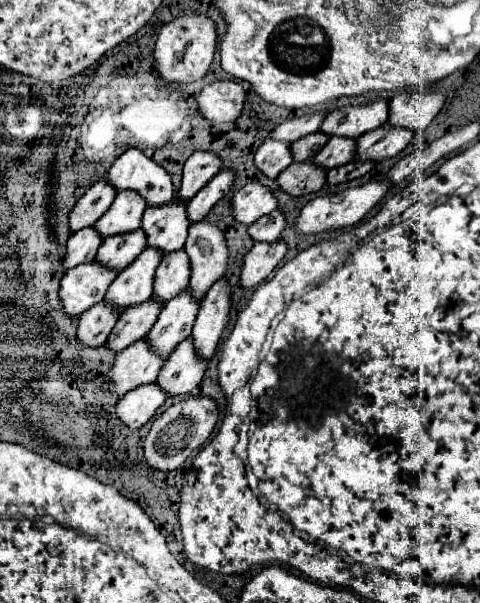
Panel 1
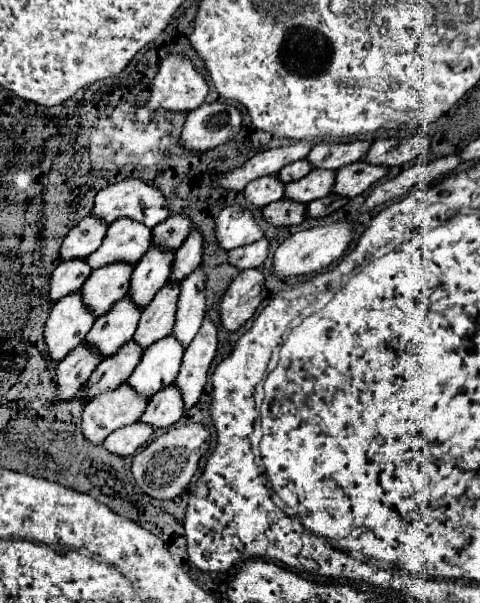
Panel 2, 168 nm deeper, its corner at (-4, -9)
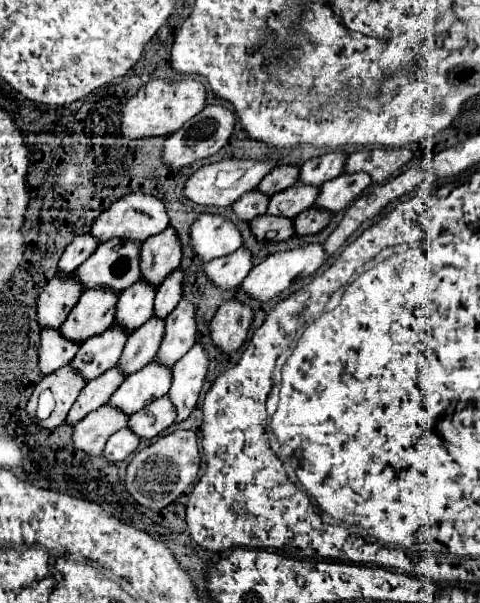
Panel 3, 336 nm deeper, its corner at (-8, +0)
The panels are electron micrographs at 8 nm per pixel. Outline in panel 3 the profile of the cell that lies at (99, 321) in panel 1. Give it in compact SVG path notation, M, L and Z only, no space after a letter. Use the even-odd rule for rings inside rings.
M68 363L68 365L60 367L60 371L54 371L52 375L46 375L46 377L36 385L36 389L34 389L34 393L32 393L30 401L28 401L26 411L28 411L30 417L34 417L34 415L36 415L36 407L38 407L38 395L40 395L42 391L46 391L46 389L52 391L54 401L56 401L54 411L50 413L48 419L42 419L40 425L46 427L46 429L54 429L54 427L58 427L58 425L66 419L70 407L74 405L74 401L76 401L76 397L78 397L78 391L80 391L84 385L86 385L86 383L80 379L80 375L76 375L76 371L72 371L72 365Z

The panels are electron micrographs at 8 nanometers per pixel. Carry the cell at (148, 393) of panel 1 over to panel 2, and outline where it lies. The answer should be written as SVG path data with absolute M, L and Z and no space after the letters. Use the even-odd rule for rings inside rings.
M136 422L128 428L120 428L120 430L112 432L104 440L104 448L116 456L132 456L140 446L144 446L152 438L152 434L154 434L152 428Z

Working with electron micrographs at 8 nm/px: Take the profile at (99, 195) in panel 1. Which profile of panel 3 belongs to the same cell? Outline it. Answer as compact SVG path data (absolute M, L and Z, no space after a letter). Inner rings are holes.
M80 233L74 237L74 241L64 249L62 257L60 257L60 273L68 275L72 271L76 271L76 267L80 267L80 263L84 263L94 251L96 251L96 239L92 239L92 233Z

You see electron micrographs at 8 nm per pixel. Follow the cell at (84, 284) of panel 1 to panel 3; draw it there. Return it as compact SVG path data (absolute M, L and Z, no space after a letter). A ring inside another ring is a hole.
M60 329L56 331L42 331L40 341L40 371L44 375L56 371L64 363L70 363L78 351L80 343L72 343L70 339L64 339L60 335Z

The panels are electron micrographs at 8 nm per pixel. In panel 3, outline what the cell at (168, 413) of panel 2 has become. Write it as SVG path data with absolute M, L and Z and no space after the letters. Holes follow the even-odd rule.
M168 397L156 399L156 403L140 409L136 415L130 417L128 427L136 431L142 439L152 439L160 435L164 429L168 429L176 421L176 407L172 407L172 401Z

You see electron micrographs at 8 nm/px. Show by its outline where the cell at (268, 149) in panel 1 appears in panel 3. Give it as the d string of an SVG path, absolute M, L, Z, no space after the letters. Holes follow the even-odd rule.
M256 189L250 193L244 193L234 205L232 205L232 209L234 209L234 213L236 215L240 215L242 219L246 219L246 221L250 221L250 219L254 219L256 215L262 215L262 213L266 213L266 207L268 207L268 195L260 195Z

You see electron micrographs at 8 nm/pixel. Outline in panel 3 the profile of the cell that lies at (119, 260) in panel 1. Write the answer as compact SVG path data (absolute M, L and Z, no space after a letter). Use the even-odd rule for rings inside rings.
M96 287L84 291L68 319L62 323L62 335L72 341L86 341L88 337L106 331L114 323L116 299L118 295L112 295L112 291L96 291Z

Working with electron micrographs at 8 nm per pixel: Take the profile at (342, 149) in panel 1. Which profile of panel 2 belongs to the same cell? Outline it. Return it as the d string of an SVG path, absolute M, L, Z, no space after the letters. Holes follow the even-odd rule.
M310 172L298 182L286 184L284 188L284 198L300 204L308 204L312 200L324 198L330 194L330 188L334 184L336 172Z

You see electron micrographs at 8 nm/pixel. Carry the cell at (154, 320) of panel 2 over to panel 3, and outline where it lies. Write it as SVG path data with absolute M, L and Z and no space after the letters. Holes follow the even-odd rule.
M148 319L148 323L144 323L144 327L136 329L124 347L124 353L118 361L118 365L122 367L122 371L126 375L136 373L140 367L144 367L146 363L150 363L156 355L156 351L160 349L160 339L164 337L164 319Z

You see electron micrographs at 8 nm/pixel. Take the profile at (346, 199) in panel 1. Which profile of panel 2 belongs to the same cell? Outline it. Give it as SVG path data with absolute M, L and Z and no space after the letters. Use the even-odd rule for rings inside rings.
M340 220L340 222L328 224L328 226L318 226L318 228L310 228L310 230L292 234L274 252L274 260L272 260L274 276L278 280L286 280L286 278L294 278L294 276L320 272L322 268L330 266L334 260L338 260L342 256L342 252L348 248L348 244L352 240L352 230L354 230L352 222Z

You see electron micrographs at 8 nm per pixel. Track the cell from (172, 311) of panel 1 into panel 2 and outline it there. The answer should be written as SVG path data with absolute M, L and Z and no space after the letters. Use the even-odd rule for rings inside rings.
M172 336L160 340L160 344L152 344L128 378L130 388L150 400L156 392L164 390L176 380L182 354L184 348L180 348Z

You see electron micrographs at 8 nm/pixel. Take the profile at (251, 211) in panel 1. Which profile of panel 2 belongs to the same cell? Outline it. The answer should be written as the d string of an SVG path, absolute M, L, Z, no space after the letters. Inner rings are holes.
M226 206L216 218L216 242L222 250L234 250L262 238L254 216L238 206Z

